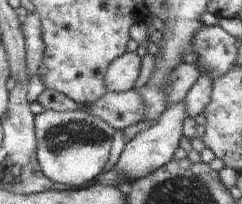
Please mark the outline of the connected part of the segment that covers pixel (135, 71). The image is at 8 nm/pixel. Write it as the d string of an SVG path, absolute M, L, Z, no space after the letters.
M126 51L107 70L106 82L110 91L131 91L140 76L140 58L137 51Z

